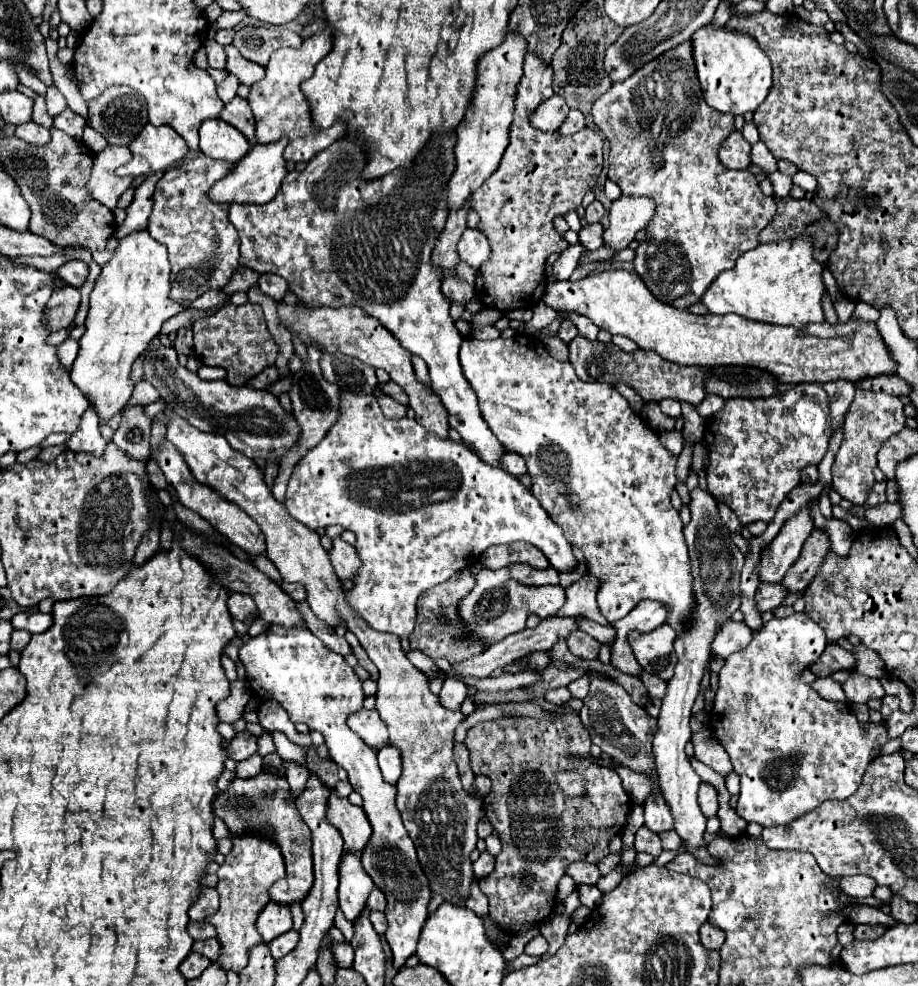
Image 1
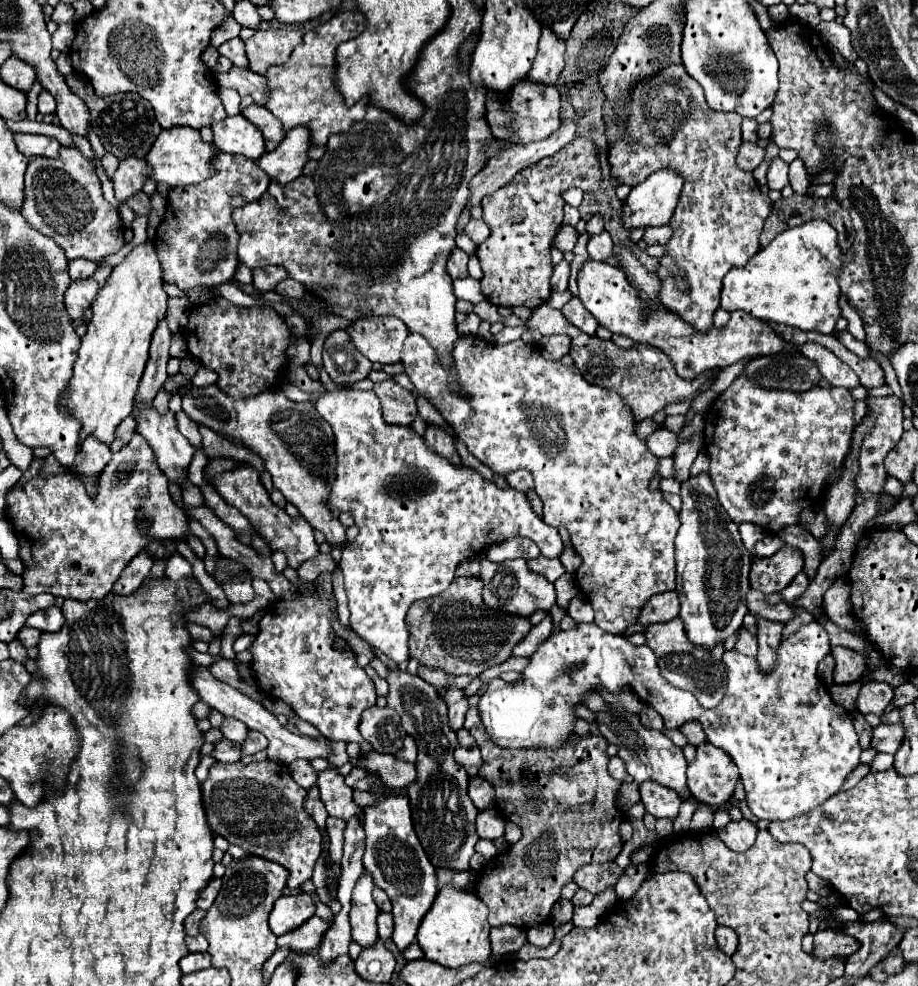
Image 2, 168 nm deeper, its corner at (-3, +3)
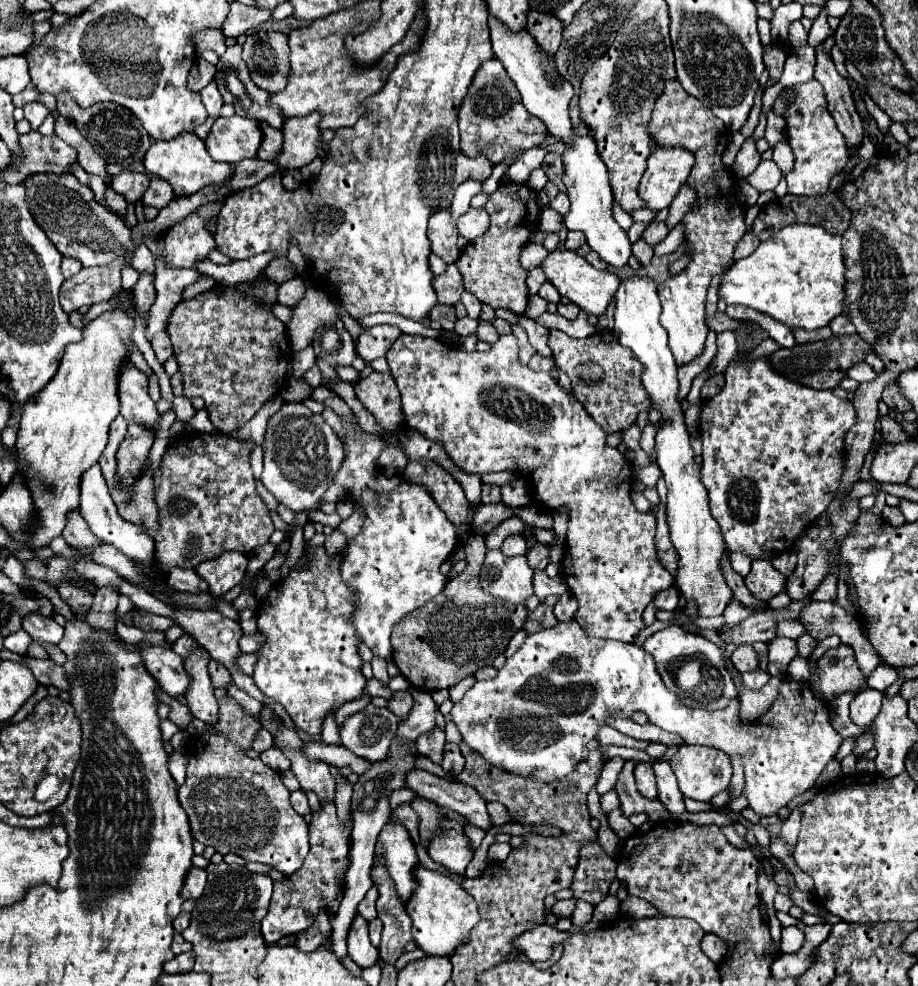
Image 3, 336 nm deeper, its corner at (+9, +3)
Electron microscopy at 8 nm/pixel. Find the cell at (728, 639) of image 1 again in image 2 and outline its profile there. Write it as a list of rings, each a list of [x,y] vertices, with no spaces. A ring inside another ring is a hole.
[[[741,627],[741,631],[737,631],[735,649],[739,653],[745,653],[745,655],[757,655],[757,639],[755,639],[755,635],[751,631],[747,631],[745,627]]]

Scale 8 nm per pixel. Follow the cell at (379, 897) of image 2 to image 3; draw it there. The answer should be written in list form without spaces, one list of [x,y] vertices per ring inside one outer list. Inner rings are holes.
[[[371,887],[365,895],[365,899],[359,903],[359,915],[367,921],[373,921],[377,917],[377,911],[375,911],[375,901],[377,901],[377,887]]]

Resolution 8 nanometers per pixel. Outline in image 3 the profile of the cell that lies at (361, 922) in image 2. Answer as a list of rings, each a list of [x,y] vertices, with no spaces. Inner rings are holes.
[[[357,915],[349,937],[347,937],[347,947],[349,947],[349,957],[359,965],[359,967],[373,967],[379,963],[379,949],[373,947],[369,943],[369,935],[367,935],[367,921]]]

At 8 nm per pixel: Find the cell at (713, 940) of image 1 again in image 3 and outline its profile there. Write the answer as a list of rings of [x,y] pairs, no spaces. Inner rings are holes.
[[[707,933],[707,935],[703,937],[703,941],[701,941],[701,949],[703,949],[703,953],[705,953],[709,959],[713,959],[715,963],[721,963],[723,957],[725,957],[725,953],[727,953],[727,943],[725,943],[723,939],[719,939],[717,935]]]

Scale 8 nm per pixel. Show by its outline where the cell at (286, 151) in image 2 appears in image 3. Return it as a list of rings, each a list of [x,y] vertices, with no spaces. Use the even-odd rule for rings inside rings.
[[[317,111],[305,117],[293,117],[285,121],[283,127],[285,143],[281,155],[275,161],[281,169],[301,169],[319,155],[321,143],[319,121],[321,115],[317,115]]]

